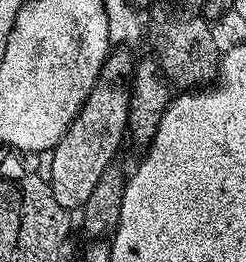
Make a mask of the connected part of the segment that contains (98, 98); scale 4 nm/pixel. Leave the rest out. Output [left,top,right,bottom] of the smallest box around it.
[48,47,136,211]

